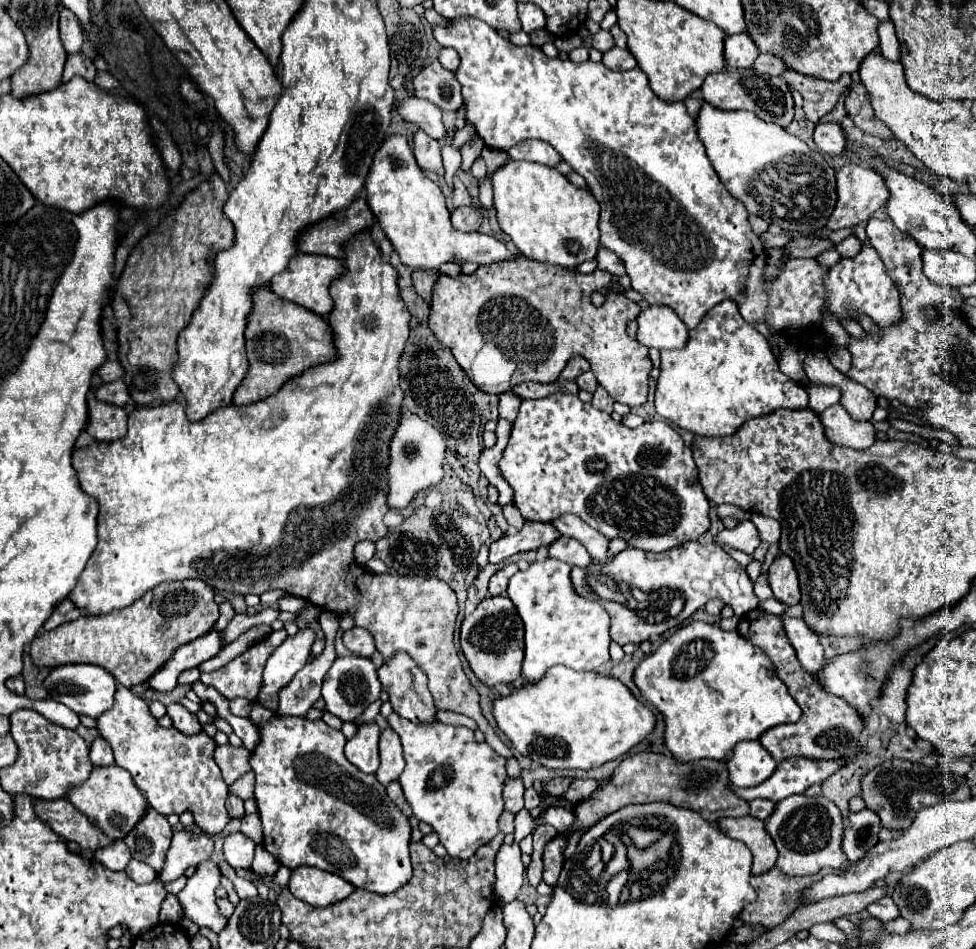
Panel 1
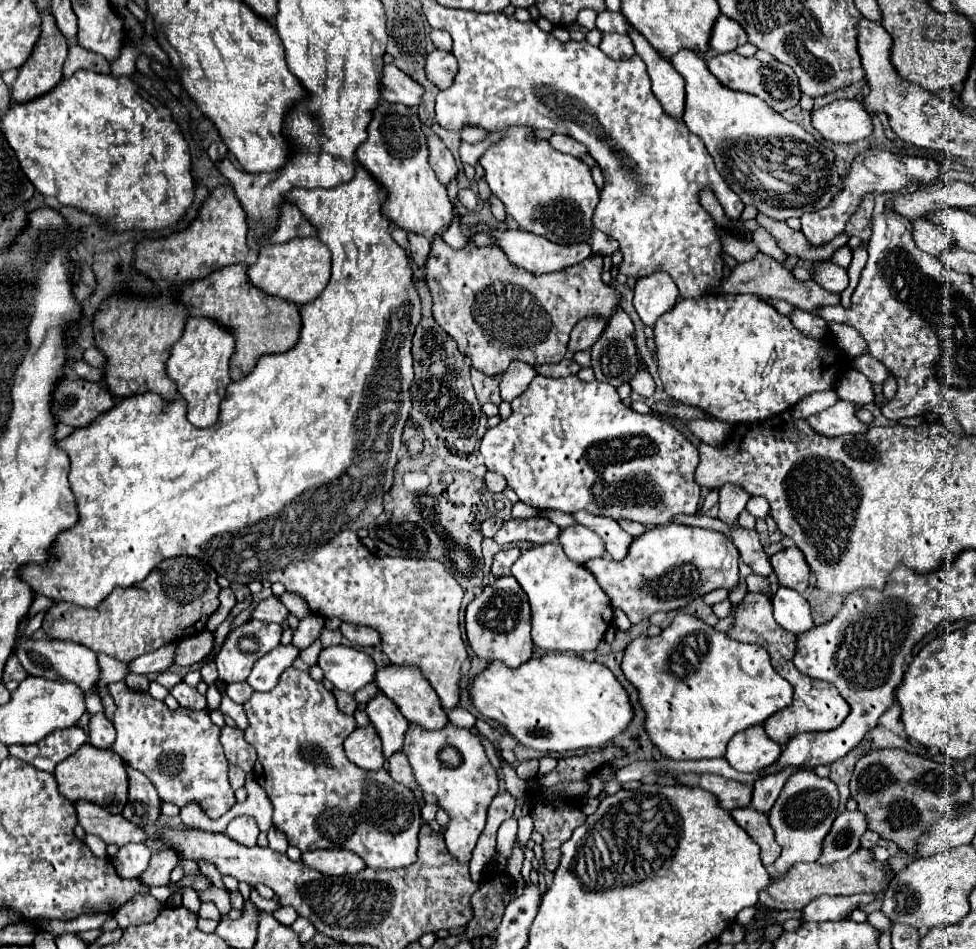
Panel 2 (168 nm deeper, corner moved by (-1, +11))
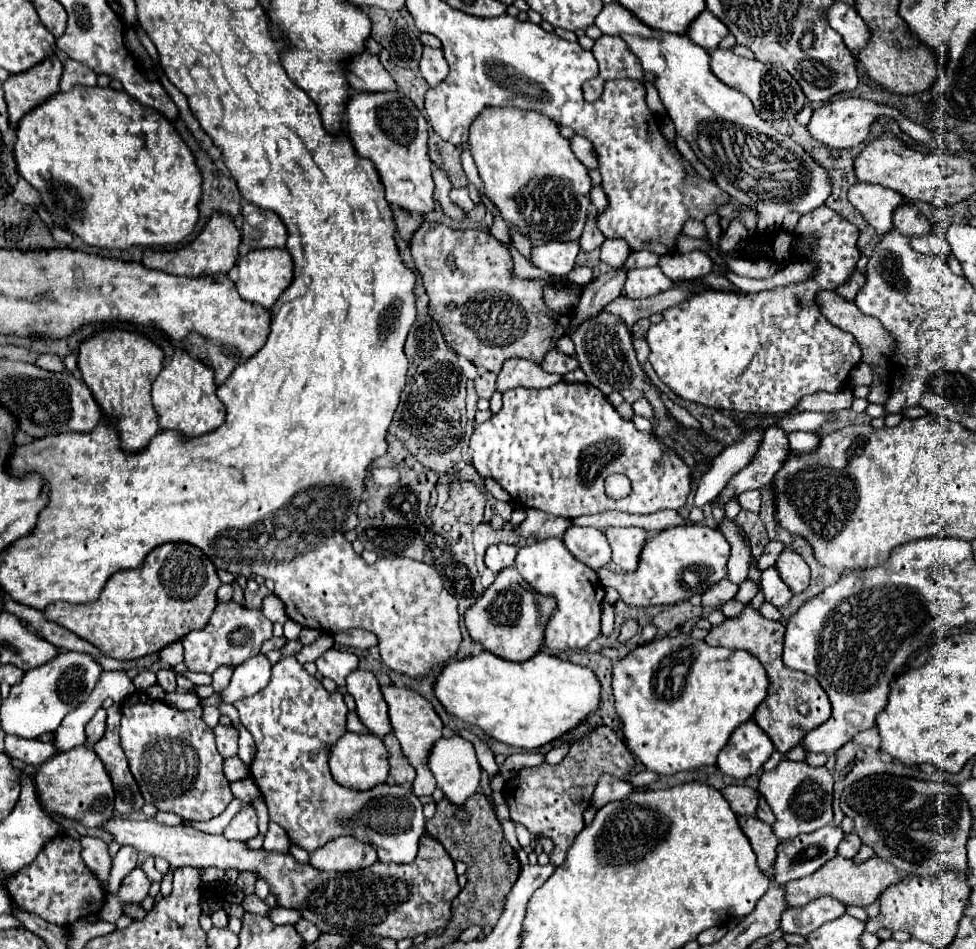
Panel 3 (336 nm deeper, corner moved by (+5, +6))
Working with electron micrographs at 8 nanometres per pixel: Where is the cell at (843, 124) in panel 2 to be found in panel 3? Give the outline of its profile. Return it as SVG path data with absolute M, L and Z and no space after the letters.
M838 98L832 100L828 104L824 104L822 108L816 108L812 114L812 120L808 122L808 132L822 144L830 146L830 148L854 148L858 144L862 144L872 128L872 122L878 116L890 116L890 118L900 118L900 110L892 108L892 106L882 106L870 100L862 100L862 98Z

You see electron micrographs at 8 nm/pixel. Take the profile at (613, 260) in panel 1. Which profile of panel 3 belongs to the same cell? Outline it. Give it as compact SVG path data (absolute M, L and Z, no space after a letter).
M588 216L588 222L586 222L586 226L584 226L584 232L582 232L580 240L578 240L578 242L580 242L580 248L582 248L584 252L592 252L592 250L600 248L604 240L606 240L606 238L602 236L602 232L598 232L598 226L594 224L594 216Z

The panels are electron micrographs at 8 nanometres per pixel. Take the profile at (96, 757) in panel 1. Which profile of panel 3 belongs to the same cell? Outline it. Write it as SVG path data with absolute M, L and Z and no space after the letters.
M100 708L94 714L94 718L86 724L86 740L88 740L88 744L96 744L104 736L104 728L106 728L106 710Z

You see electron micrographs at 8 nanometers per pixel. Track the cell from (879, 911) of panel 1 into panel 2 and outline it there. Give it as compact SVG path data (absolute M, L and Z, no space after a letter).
M848 895L848 897L816 897L812 899L804 909L800 909L802 913L802 921L804 923L824 923L824 921L838 921L838 919L848 919L850 913L870 901L874 901L878 895Z

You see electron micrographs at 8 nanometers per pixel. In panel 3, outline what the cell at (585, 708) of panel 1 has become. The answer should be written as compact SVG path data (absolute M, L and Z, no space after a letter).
M490 652L450 662L440 672L434 692L456 718L480 726L494 740L530 752L562 738L588 716L596 714L602 704L600 682L590 668L546 652L538 652L522 664L502 660Z

